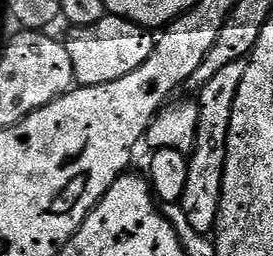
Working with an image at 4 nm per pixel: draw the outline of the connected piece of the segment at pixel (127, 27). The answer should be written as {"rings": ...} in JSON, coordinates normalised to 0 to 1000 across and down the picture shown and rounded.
{"rings":[[[418,63],[355,78],[355,94],[278,102],[256,129],[238,148],[238,176],[253,234],[267,234],[275,313],[289,336],[399,328],[414,313],[443,313],[443,297],[473,297],[473,281],[502,281],[502,266],[553,227],[575,160],[549,113],[505,102],[469,70]]]}

